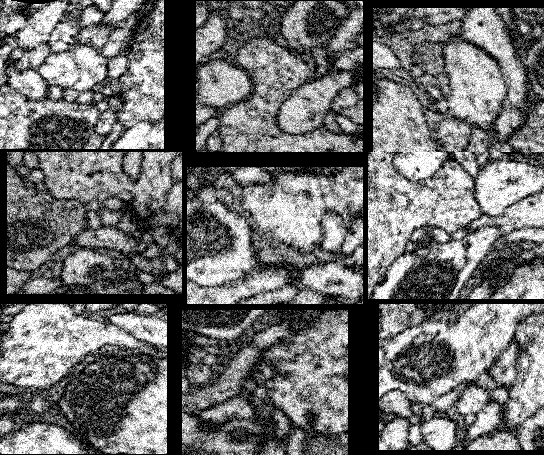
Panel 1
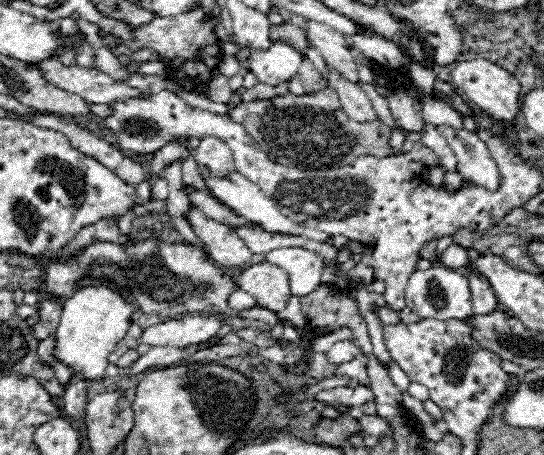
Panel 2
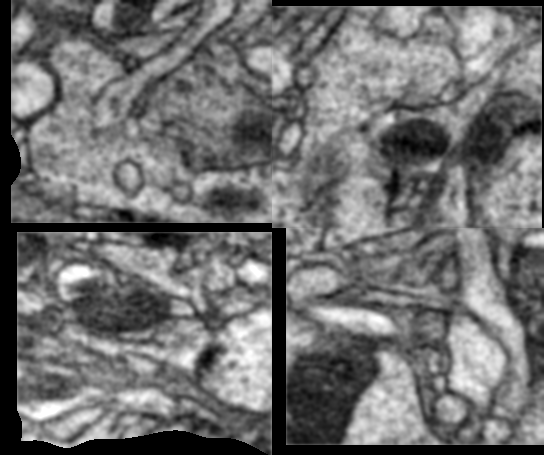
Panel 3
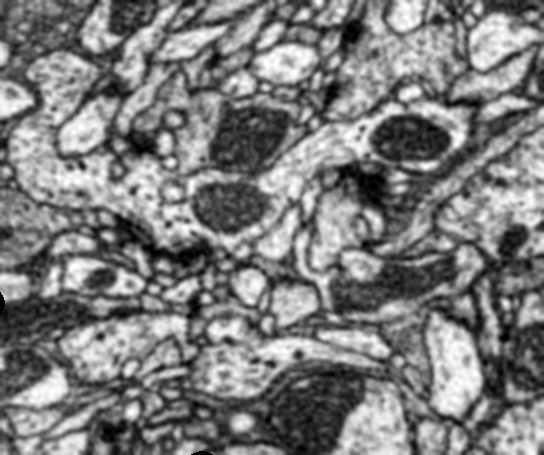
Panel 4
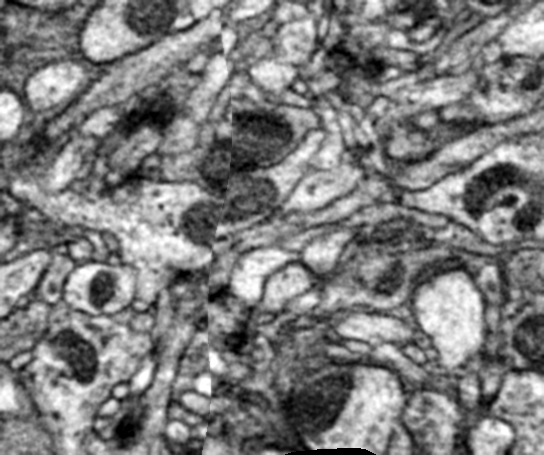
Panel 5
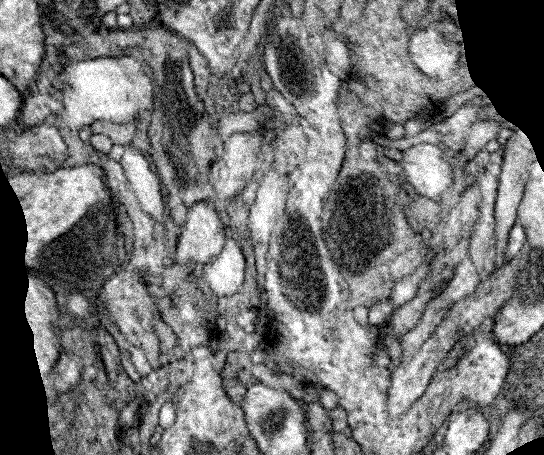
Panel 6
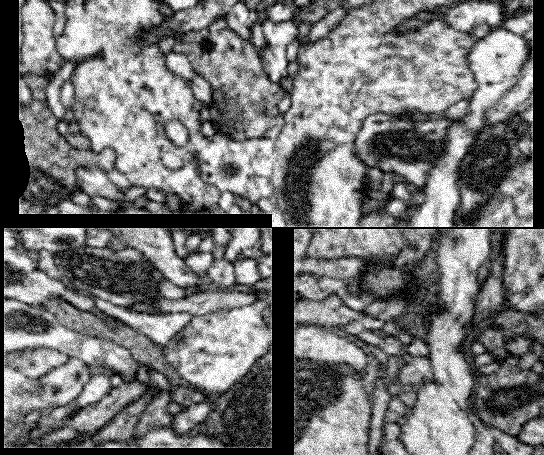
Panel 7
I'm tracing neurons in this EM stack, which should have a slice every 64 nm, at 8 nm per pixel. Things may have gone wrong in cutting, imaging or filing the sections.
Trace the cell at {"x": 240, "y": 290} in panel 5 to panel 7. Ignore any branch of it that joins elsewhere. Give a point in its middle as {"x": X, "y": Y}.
{"x": 246, "y": 270}

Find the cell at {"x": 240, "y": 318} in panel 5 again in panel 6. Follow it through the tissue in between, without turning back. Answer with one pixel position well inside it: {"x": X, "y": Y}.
{"x": 196, "y": 333}

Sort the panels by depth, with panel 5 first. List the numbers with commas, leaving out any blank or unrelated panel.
5, 2, 6, 4, 1, 3, 7

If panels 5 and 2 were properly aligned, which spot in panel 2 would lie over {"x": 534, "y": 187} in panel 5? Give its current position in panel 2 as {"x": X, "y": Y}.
{"x": 19, "y": 178}

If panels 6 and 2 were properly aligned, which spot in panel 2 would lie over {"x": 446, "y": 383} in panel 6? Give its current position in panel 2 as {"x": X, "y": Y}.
{"x": 483, "y": 117}

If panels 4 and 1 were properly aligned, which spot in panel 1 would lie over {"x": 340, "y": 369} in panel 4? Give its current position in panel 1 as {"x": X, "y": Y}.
{"x": 134, "y": 357}

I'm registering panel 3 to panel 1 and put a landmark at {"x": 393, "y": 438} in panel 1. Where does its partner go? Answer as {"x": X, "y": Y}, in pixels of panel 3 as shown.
{"x": 210, "y": 280}

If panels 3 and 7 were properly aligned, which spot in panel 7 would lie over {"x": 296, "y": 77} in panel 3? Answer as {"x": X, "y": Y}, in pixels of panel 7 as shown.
{"x": 289, "y": 68}

